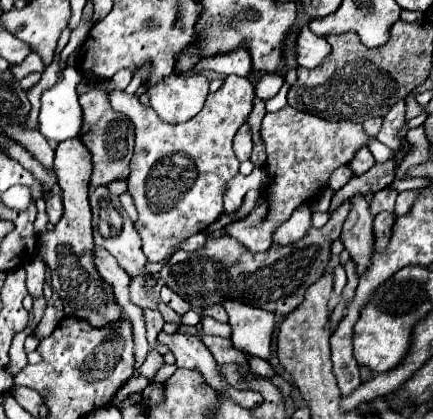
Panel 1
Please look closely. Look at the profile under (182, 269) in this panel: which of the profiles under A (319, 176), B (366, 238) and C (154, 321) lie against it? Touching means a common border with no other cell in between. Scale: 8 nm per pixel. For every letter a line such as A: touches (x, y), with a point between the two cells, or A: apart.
A: touches (245, 246)
B: touches (345, 219)
C: apart

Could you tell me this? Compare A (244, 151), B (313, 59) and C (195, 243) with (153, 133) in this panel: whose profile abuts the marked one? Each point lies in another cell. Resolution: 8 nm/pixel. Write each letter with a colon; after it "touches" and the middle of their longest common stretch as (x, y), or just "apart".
A: touches (232, 142)
B: apart
C: touches (187, 238)

